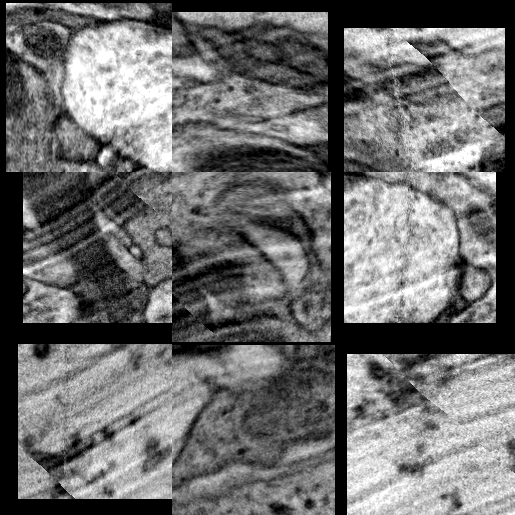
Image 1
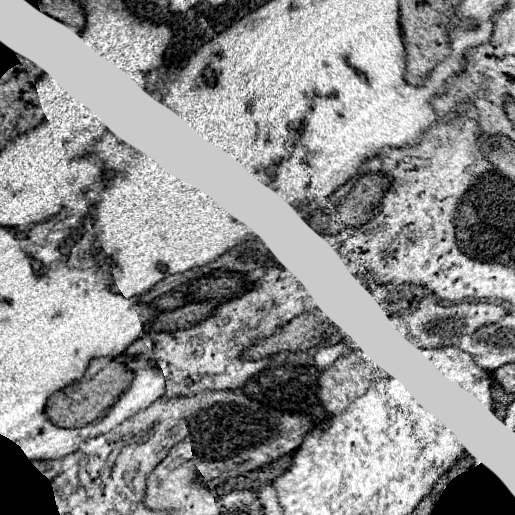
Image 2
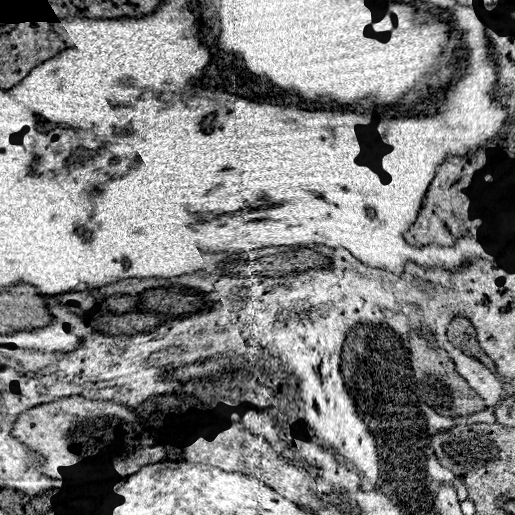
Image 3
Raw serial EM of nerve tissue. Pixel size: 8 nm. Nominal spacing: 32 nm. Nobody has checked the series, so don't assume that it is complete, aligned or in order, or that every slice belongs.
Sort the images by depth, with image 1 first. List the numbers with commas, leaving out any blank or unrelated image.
1, 3, 2

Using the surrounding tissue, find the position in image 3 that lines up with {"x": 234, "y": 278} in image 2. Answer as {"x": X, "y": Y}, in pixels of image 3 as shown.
{"x": 185, "y": 296}

